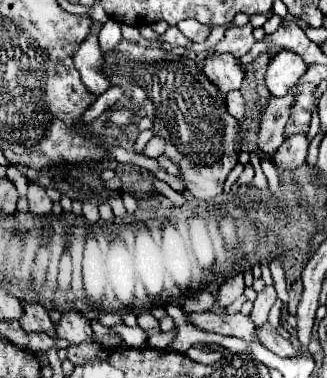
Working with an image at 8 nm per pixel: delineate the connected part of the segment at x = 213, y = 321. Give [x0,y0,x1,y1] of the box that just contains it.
[188,312,254,340]

